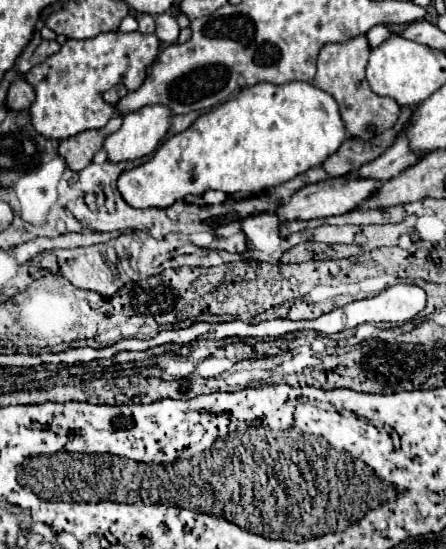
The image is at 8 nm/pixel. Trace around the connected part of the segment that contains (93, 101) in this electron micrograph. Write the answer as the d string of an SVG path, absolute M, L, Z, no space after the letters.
M100 33L94 39L68 39L62 49L40 65L34 65L24 77L36 89L36 101L30 109L32 125L40 135L50 139L68 139L88 129L102 129L114 115L114 107L104 103L102 91L124 85L135 91L146 79L146 69L154 63L160 49L156 35L134 33Z

